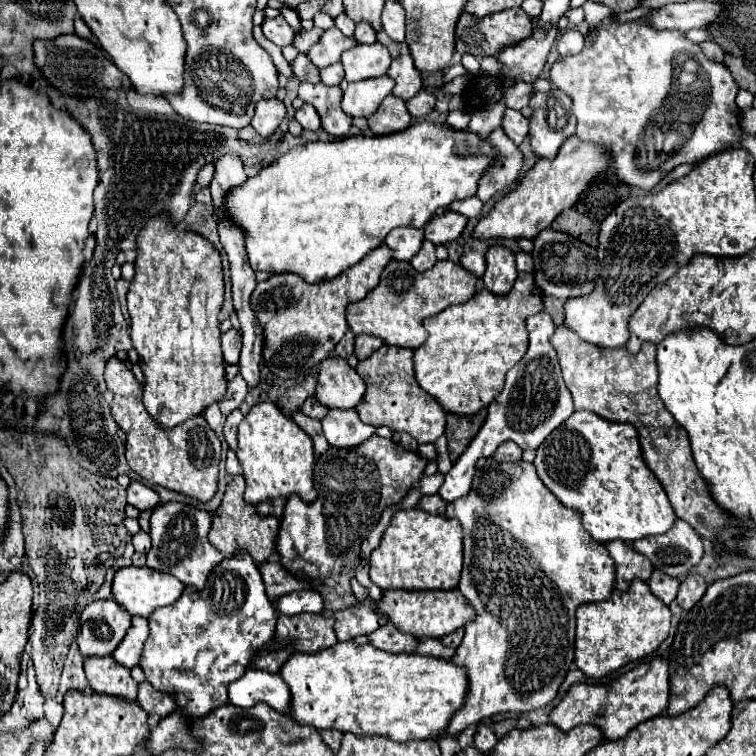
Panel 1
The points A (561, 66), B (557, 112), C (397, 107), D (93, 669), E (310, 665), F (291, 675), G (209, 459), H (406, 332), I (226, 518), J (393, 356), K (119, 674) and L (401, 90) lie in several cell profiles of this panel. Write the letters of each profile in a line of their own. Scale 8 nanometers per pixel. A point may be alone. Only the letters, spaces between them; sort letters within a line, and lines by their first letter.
A
B
C
D K
E F
G
H
I
J
L

